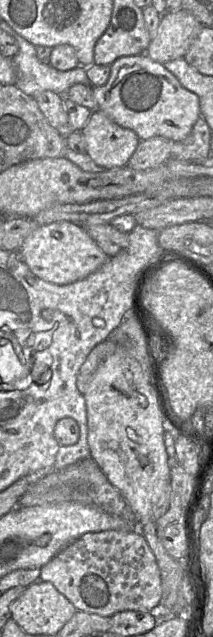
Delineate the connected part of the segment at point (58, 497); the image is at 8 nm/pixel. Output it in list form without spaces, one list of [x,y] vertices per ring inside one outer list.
[[[91,458],[82,459],[62,470],[43,471],[43,476],[31,483],[26,492],[20,497],[17,507],[27,508],[35,506],[54,506],[66,502],[96,506],[106,513],[120,517],[127,522],[136,522],[138,519],[129,503],[115,488],[98,464]]]

